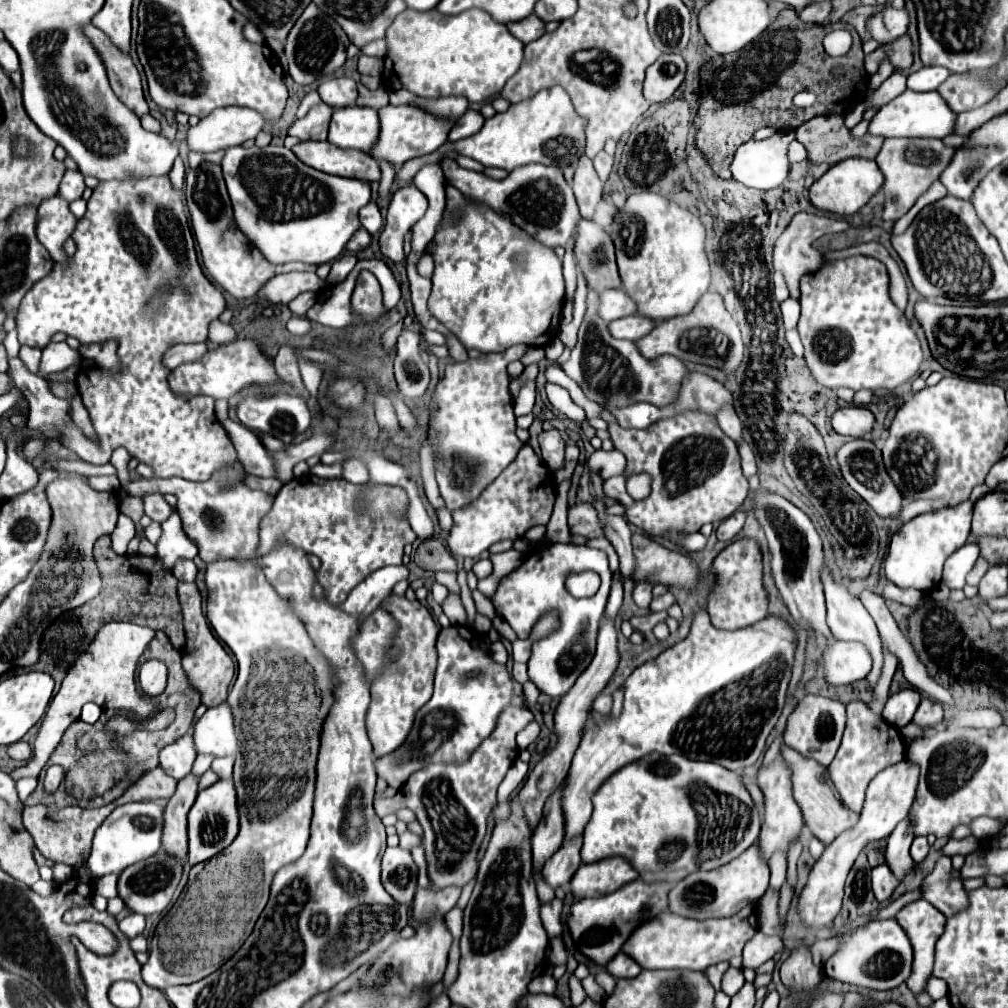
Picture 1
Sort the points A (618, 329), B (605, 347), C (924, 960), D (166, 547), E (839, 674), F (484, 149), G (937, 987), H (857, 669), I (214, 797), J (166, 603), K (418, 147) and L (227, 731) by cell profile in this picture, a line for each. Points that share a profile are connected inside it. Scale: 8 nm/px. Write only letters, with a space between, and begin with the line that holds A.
A
B
C
D
E H
F
G
I
J
K
L

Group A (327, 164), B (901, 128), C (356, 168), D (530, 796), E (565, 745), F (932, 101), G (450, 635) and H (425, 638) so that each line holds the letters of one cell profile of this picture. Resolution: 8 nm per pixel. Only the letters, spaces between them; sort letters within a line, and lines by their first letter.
A C
B F
D E
G
H

